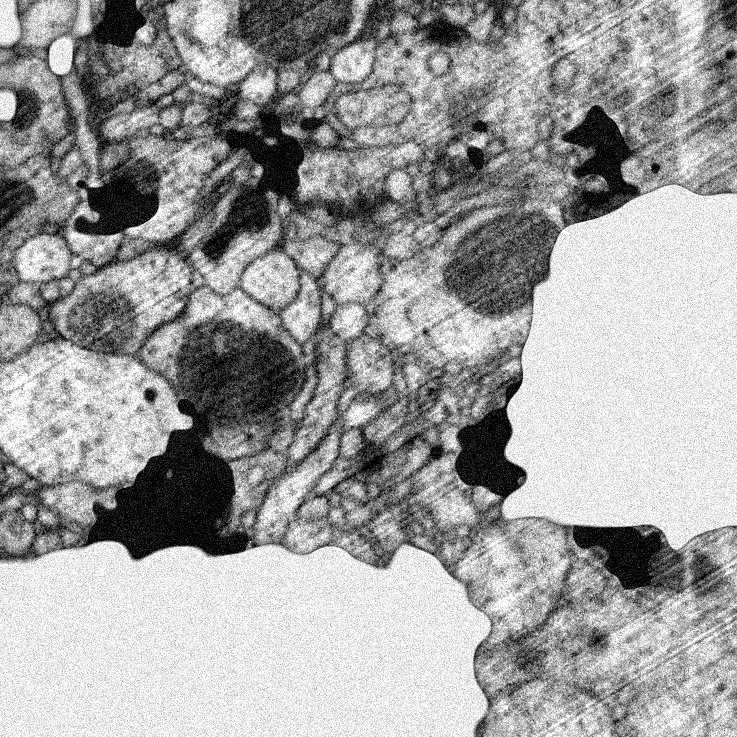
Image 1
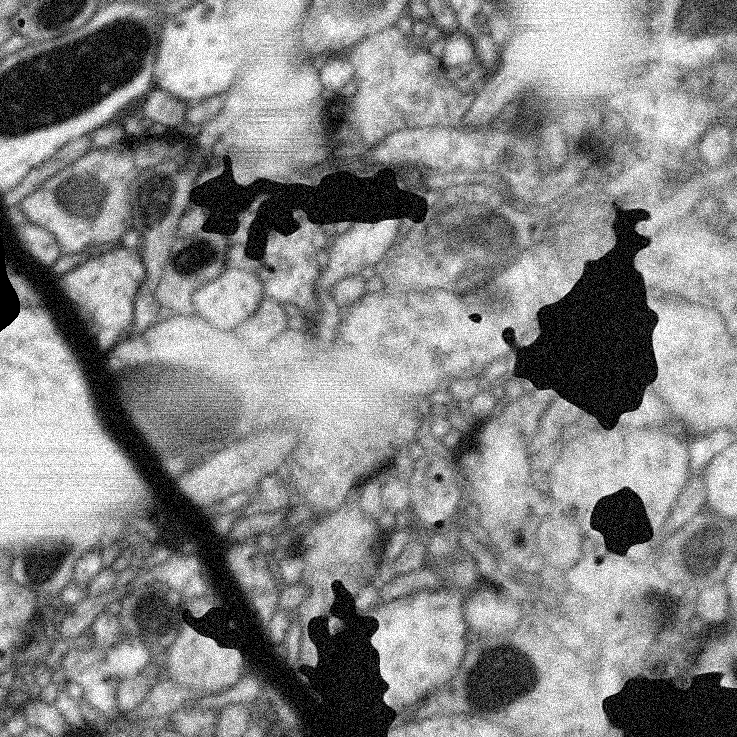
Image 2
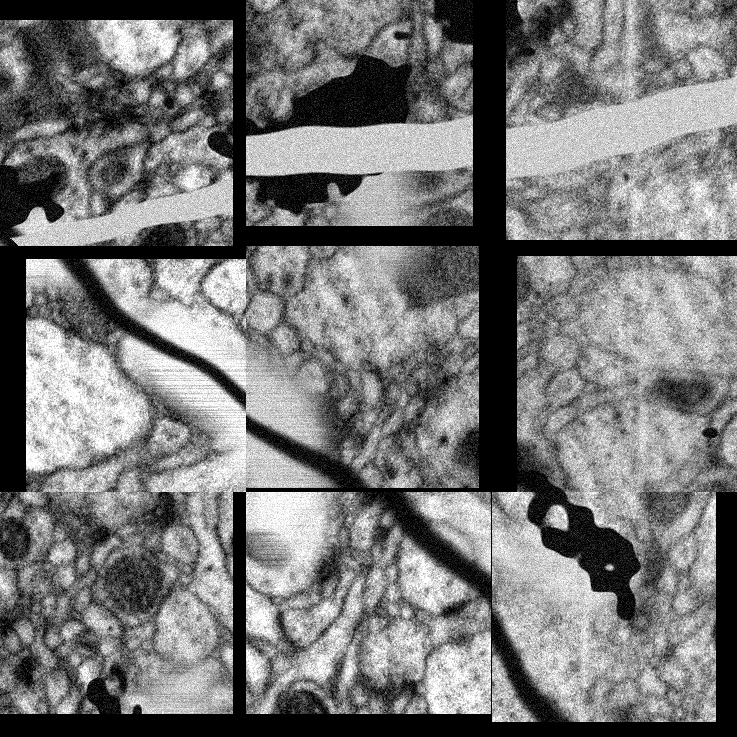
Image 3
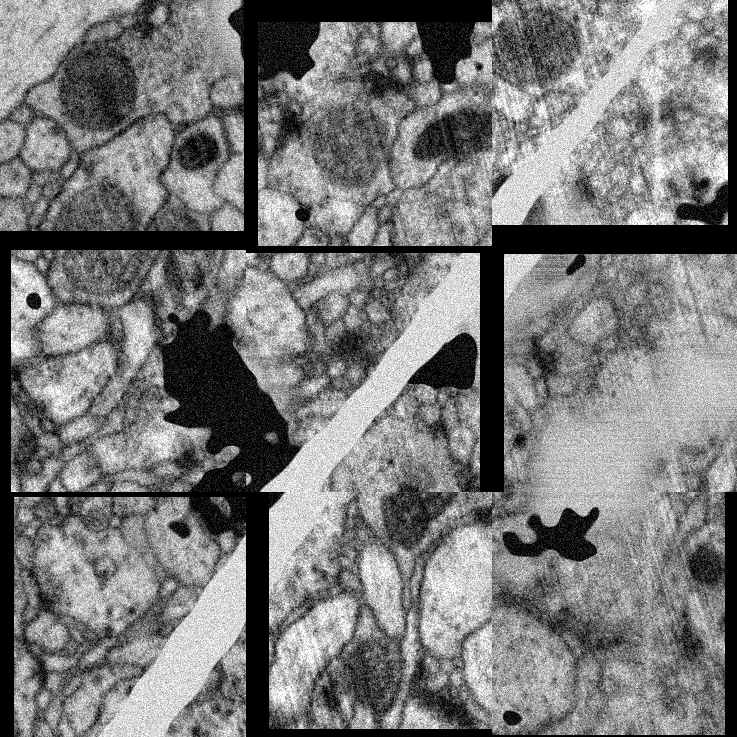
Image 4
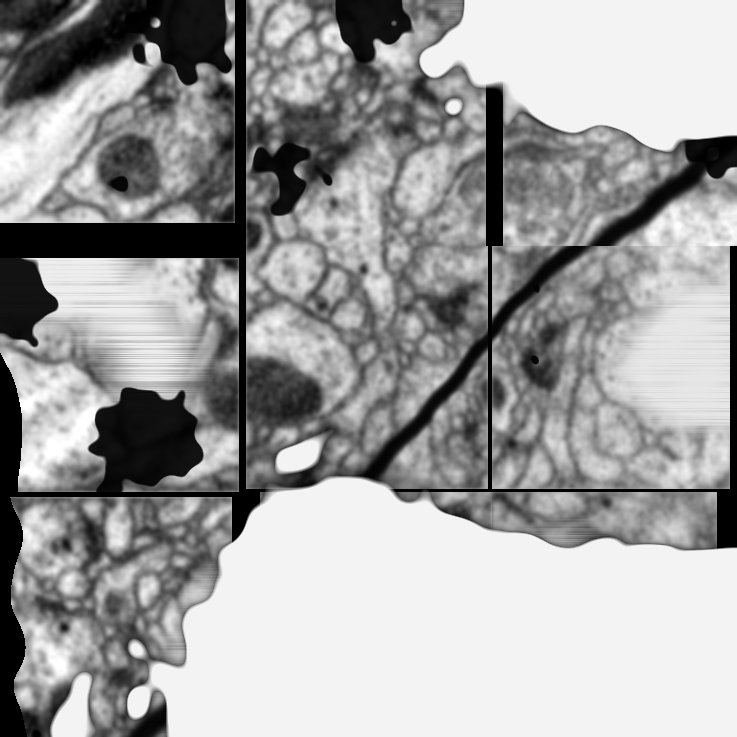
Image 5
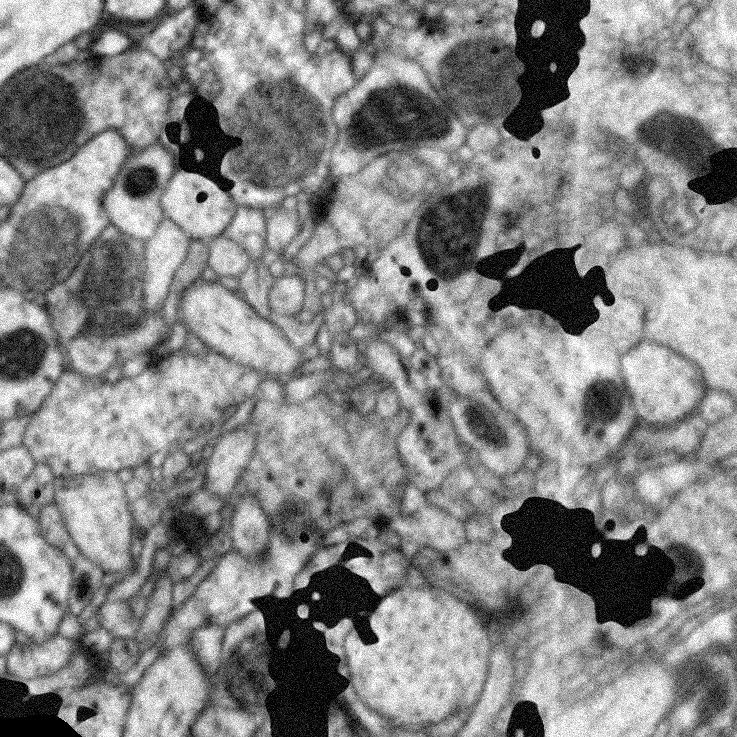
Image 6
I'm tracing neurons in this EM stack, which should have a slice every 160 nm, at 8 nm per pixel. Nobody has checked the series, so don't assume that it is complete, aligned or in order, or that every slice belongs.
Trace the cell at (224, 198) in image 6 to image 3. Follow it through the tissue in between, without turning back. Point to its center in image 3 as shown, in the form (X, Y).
(233, 286)

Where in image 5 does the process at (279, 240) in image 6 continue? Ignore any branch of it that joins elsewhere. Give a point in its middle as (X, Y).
(400, 251)

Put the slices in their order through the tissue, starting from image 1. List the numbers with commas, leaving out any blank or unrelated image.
1, 3, 2, 5, 4, 6

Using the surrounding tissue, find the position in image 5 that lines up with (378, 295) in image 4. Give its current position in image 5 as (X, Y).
(446, 333)

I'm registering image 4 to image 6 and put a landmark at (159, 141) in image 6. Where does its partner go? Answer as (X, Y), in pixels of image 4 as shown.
(217, 116)

